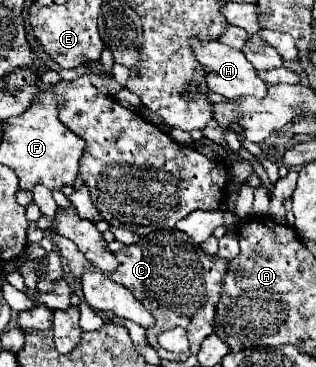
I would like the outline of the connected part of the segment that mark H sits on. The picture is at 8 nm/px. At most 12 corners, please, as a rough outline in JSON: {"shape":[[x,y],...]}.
{"shape":[[191,40],[207,84],[227,100],[265,96],[241,50]]}

